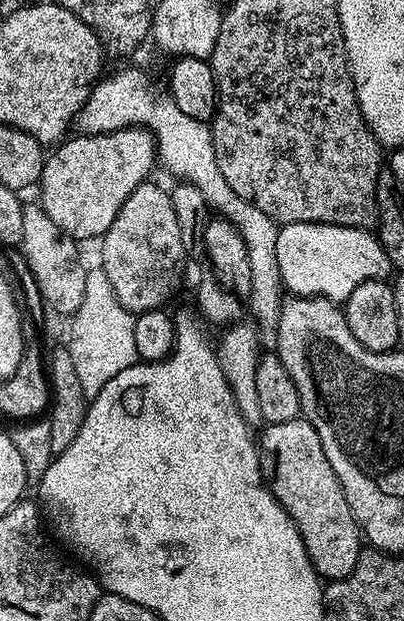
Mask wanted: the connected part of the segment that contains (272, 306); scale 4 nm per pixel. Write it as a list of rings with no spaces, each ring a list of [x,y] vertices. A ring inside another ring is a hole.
[[[122,68],[119,72],[108,76],[95,84],[90,92],[85,108],[77,117],[77,131],[95,136],[101,132],[145,126],[154,133],[157,163],[161,167],[163,164],[172,175],[178,176],[174,178],[179,181],[198,187],[211,209],[218,211],[219,208],[222,211],[219,213],[225,219],[242,229],[250,263],[248,312],[250,310],[251,314],[249,315],[263,333],[277,333],[284,299],[280,270],[276,266],[276,238],[279,225],[271,216],[264,214],[264,210],[240,198],[240,194],[236,194],[236,190],[232,190],[228,182],[224,182],[224,174],[220,174],[220,166],[216,166],[216,150],[212,146],[212,134],[207,121],[197,120],[184,114],[184,110],[176,106],[176,102],[169,94],[165,91],[157,92],[150,85],[149,78],[138,68]]]

